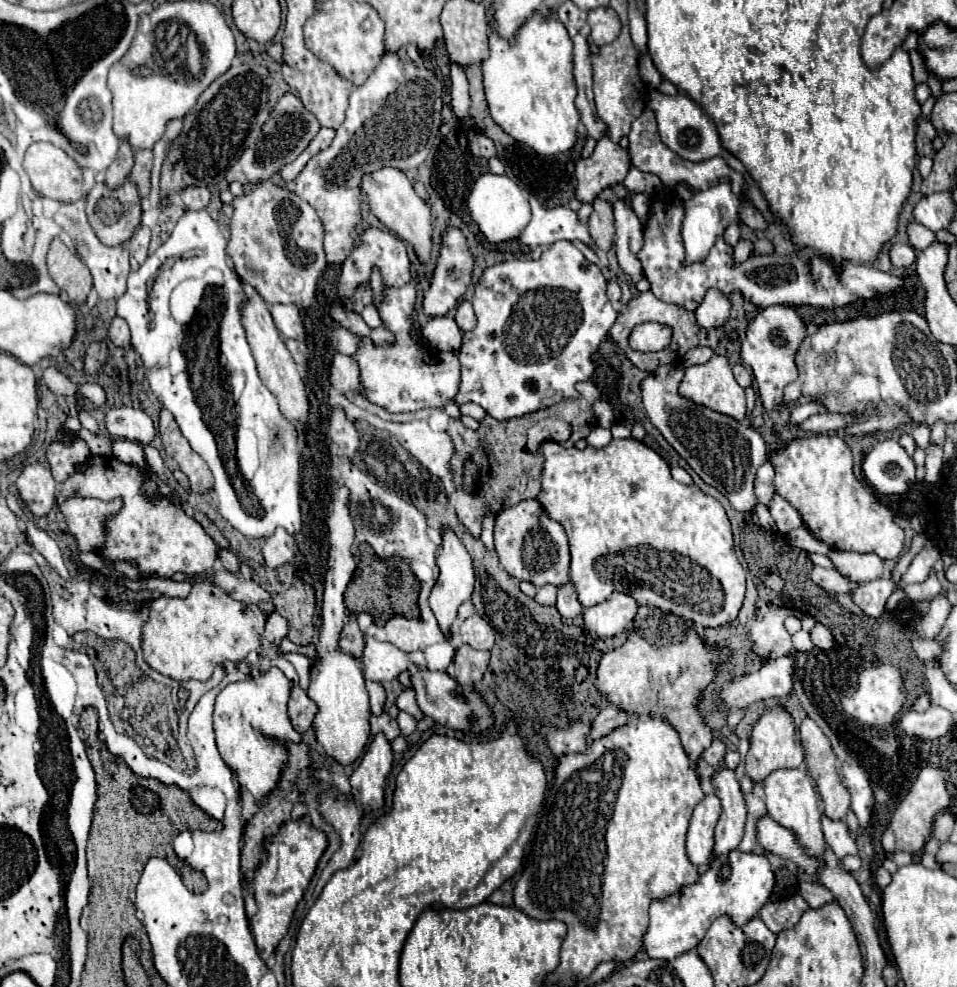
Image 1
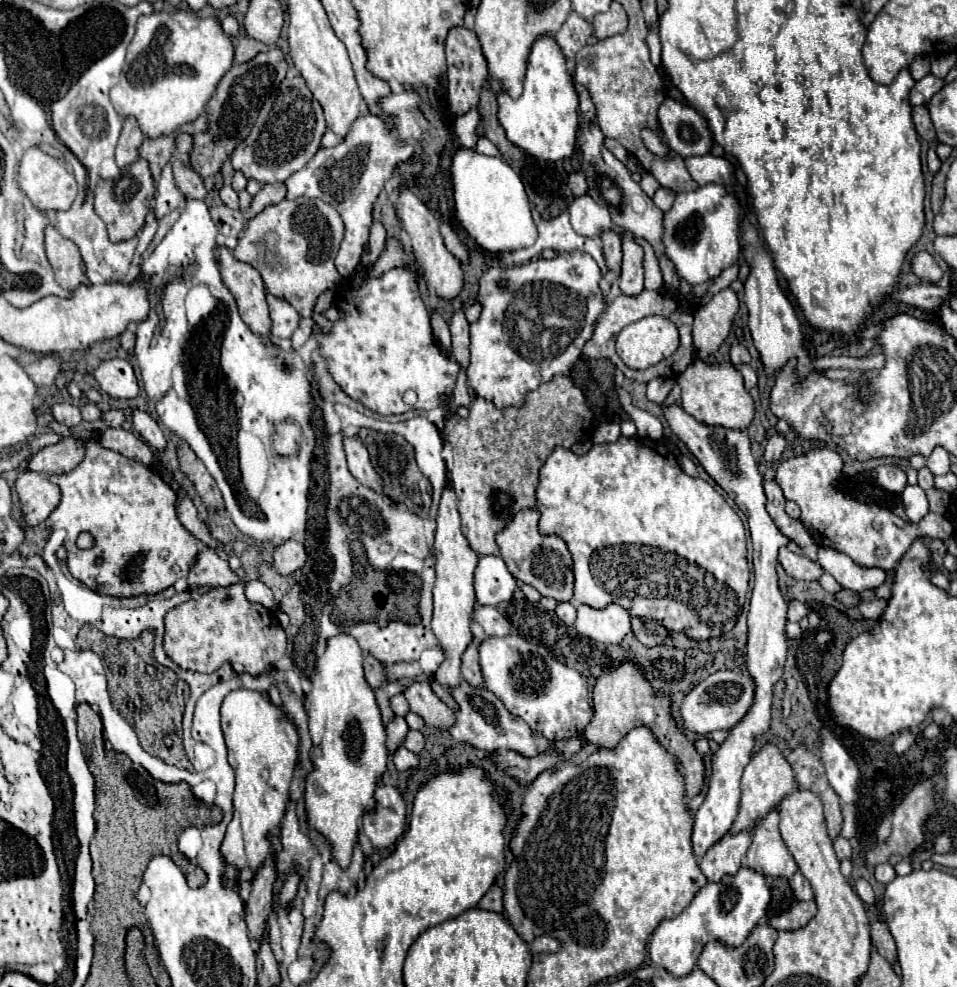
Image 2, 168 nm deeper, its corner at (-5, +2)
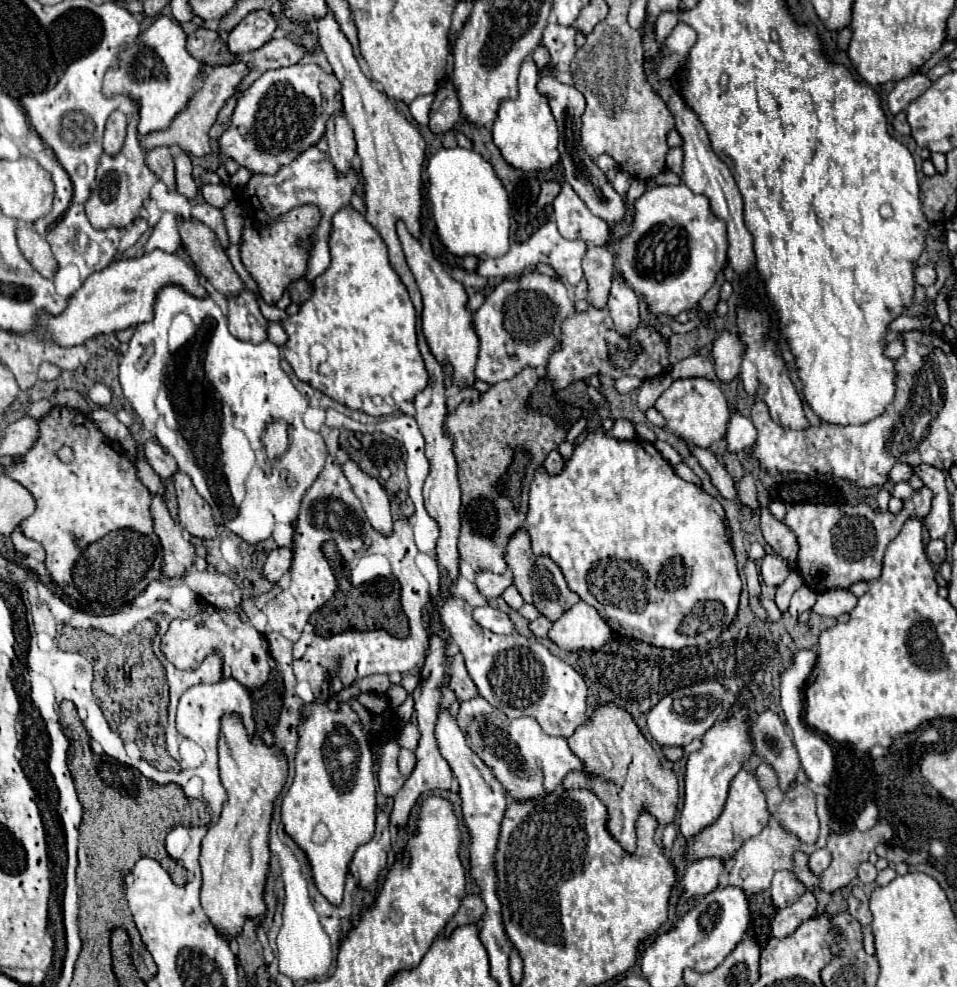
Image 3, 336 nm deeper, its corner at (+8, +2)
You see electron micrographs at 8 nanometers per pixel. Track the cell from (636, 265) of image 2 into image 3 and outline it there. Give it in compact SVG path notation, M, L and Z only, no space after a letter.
M613 275L613 285L609 293L607 307L615 321L615 327L621 335L629 335L639 323L639 301L635 291L627 283L619 283L619 275Z

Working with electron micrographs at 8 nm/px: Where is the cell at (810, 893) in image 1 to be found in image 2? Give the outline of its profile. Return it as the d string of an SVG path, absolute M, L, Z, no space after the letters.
M796 871L796 873L792 875L790 887L792 887L794 897L796 897L798 901L810 901L810 899L814 899L814 893L812 893L812 889L810 889L810 883L804 879L804 875L802 875L800 871Z

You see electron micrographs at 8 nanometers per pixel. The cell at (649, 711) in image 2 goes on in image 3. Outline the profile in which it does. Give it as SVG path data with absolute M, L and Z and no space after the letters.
M615 703L597 705L593 715L583 727L567 739L571 751L581 759L583 769L571 771L563 785L565 789L585 787L599 795L609 811L609 833L629 851L635 851L635 819L641 809L651 811L661 825L675 819L679 799L679 779L671 767L665 767L665 759L655 753L655 747L643 737L633 715L627 715L623 707Z

